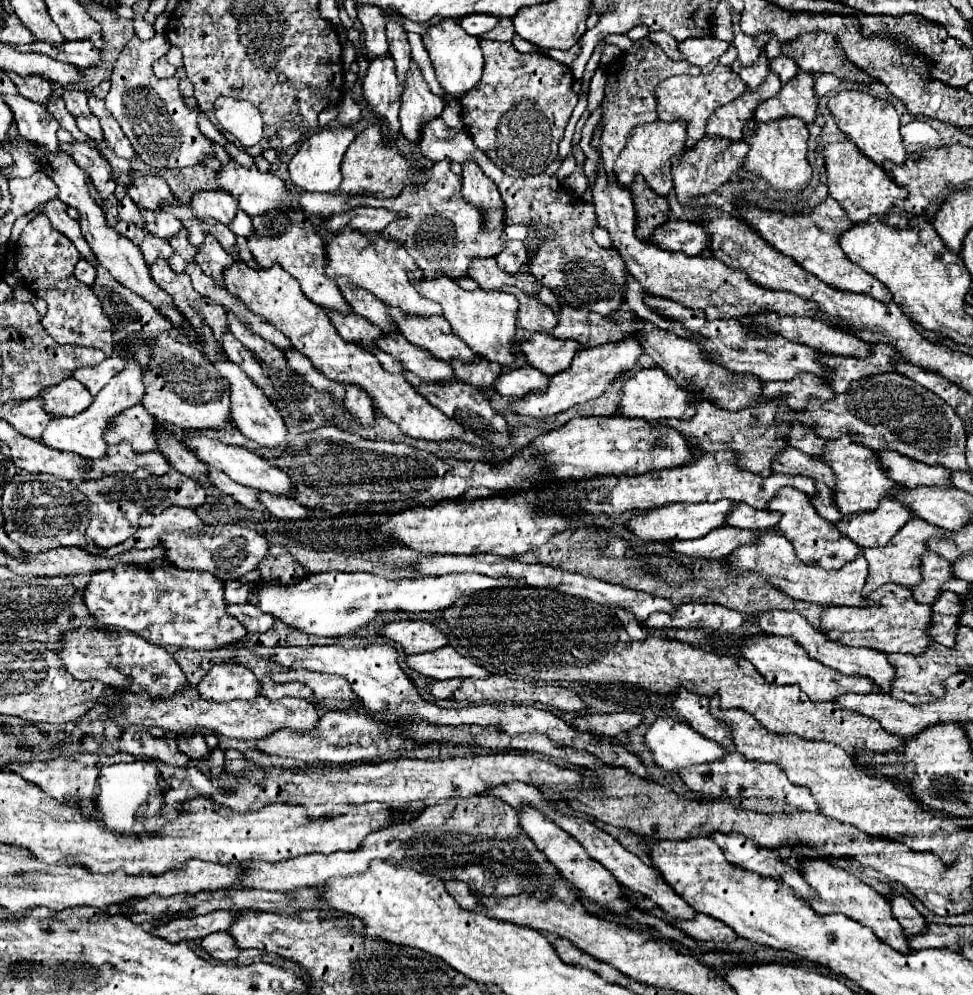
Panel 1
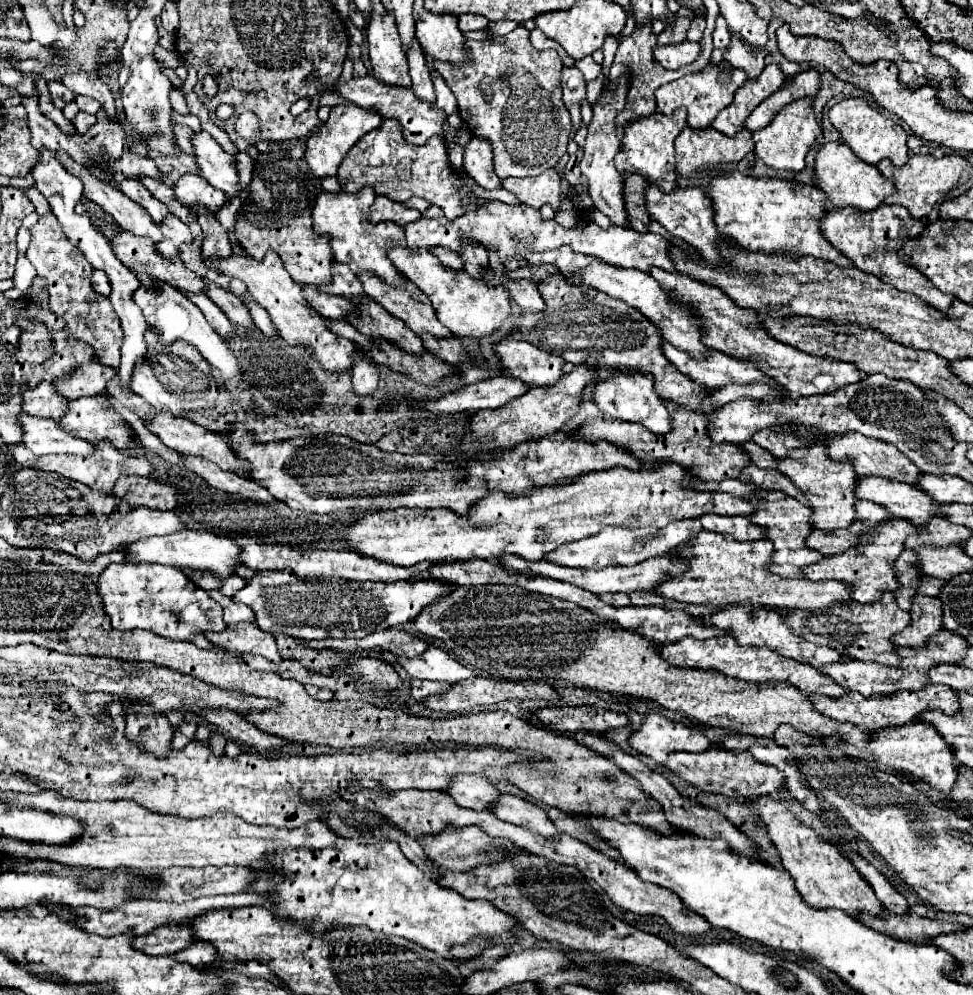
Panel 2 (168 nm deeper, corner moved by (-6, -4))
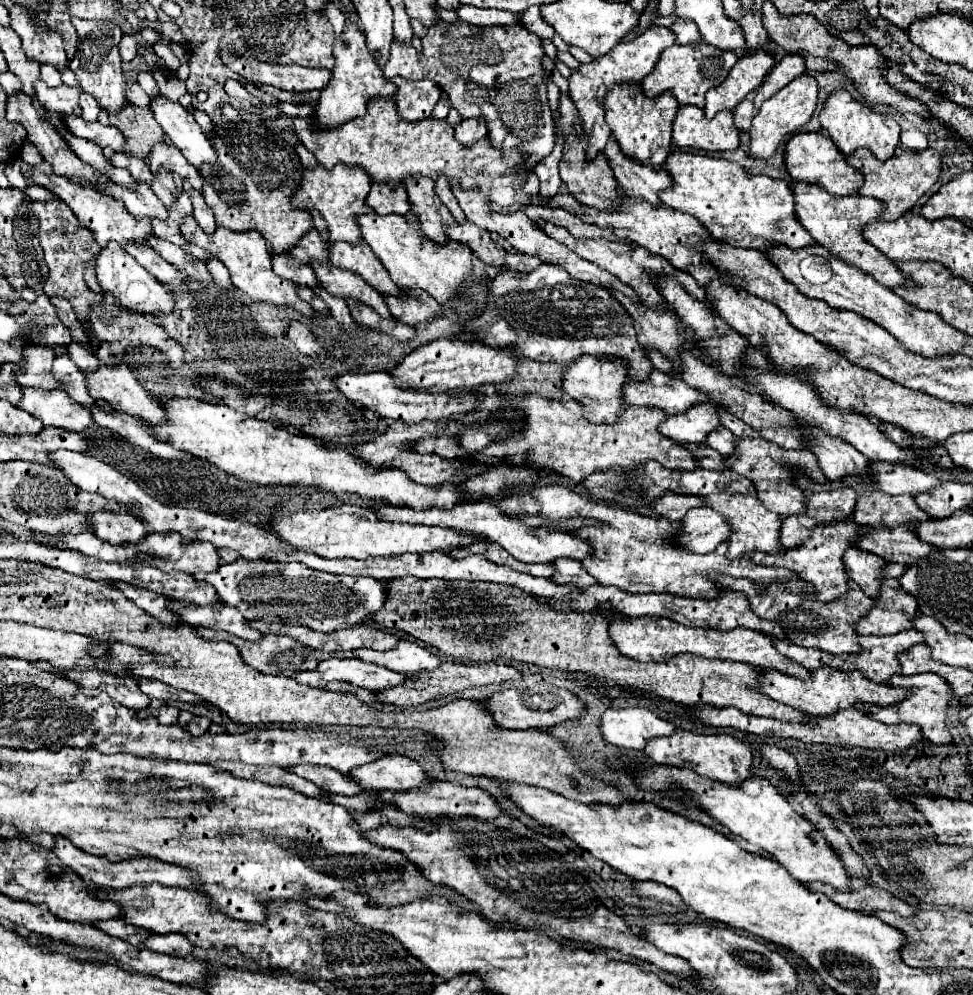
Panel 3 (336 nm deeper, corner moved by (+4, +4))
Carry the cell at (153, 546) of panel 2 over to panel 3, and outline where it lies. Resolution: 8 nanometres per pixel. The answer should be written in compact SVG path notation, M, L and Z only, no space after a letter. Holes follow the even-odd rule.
M121 511L117 515L95 513L95 517L91 517L91 525L95 525L93 533L101 541L107 541L111 545L125 545L125 543L133 545L147 537L145 525L127 511Z

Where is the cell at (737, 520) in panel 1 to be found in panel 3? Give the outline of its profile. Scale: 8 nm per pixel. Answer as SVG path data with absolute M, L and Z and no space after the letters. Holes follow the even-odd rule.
M711 507L689 509L683 517L683 545L693 553L711 553L731 533L729 521L723 513Z

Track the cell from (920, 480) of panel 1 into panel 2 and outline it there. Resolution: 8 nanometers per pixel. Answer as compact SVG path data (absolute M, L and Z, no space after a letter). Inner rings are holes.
M843 433L829 441L821 441L827 447L829 457L835 457L835 461L851 461L857 475L879 475L879 477L891 477L901 483L915 483L919 477L919 469L897 451L897 447L887 445L877 439L867 439L861 433Z

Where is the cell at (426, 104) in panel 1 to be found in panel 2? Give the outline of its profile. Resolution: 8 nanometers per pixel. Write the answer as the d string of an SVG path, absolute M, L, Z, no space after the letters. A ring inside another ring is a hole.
M413 39L409 43L407 49L407 59L409 59L409 75L413 81L413 91L417 97L435 103L435 89L433 89L433 81L429 75L429 69L425 65L425 55L421 53L421 45L417 45L417 39Z

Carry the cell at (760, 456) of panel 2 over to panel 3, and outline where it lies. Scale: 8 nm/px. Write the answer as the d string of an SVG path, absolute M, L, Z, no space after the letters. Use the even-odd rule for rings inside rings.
M719 427L719 429L711 431L705 443L711 449L719 451L721 455L725 455L725 457L729 457L731 453L735 453L735 449L737 449L737 437L729 429L725 429L725 427Z

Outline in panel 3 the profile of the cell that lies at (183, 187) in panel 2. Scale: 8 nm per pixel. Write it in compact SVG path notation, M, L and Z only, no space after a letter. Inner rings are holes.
M167 143L155 145L151 151L151 157L149 157L149 167L153 173L159 173L161 169L165 169L169 173L177 173L183 181L189 181L197 191L203 191L203 177L199 175L199 171L195 167L191 167L187 163L183 153L179 149L175 149L173 145L167 145Z

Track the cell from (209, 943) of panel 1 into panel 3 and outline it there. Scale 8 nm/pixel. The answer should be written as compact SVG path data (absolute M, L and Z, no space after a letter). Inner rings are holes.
M153 935L147 939L147 949L157 951L157 953L165 953L165 955L175 955L175 957L191 957L193 953L193 945L189 943L187 937L183 935Z

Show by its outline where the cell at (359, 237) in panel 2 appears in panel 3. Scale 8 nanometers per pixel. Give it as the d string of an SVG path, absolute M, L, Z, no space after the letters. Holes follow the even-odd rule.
M317 165L313 171L303 173L301 187L293 197L293 207L303 211L305 209L319 211L327 223L329 241L357 243L361 241L361 227L357 223L357 217L371 211L365 205L369 189L371 189L371 179L361 169L347 169L345 165L335 165L333 171L325 171L321 165Z

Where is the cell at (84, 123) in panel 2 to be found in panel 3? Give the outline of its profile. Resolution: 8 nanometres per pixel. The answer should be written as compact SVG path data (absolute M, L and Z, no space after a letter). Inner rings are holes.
M41 79L35 83L37 99L41 105L45 105L49 111L59 111L65 115L81 115L79 107L79 89L71 89L67 85L59 85L55 89L47 87Z

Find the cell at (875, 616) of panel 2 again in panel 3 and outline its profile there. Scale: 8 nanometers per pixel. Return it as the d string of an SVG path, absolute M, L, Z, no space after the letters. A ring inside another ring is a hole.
M721 577L719 581L723 581L723 585L727 585L733 591L743 591L753 607L753 611L767 621L775 621L783 633L787 637L791 637L791 641L795 645L801 647L817 647L821 651L833 653L833 655L841 655L841 653L859 653L861 645L859 645L859 635L855 631L855 625L859 619L863 619L873 605L873 599L867 597L853 581L851 581L851 593L847 593L847 597L823 603L819 601L811 589L811 583L803 583L799 581L795 585L795 589L769 589L767 593L759 593L759 589L755 589L755 585L751 585L751 581L731 581L731 577Z

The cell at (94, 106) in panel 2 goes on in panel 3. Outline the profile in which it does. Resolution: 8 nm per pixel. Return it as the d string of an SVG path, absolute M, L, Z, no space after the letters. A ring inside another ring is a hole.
M81 93L81 97L79 97L79 105L81 105L81 109L83 109L83 119L87 119L87 121L95 121L97 117L99 117L99 105L97 105L97 101L89 95L89 93Z

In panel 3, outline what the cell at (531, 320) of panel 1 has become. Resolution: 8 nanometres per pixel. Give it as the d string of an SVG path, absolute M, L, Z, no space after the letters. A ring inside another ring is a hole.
M469 221L465 225L455 223L455 225L451 225L451 229L447 229L447 237L455 239L461 245L467 245L475 253L475 257L479 257L483 263L495 265L497 269L501 269L501 261L503 261L505 251L499 249L491 241L491 235L487 229L479 229L477 225L473 225Z

